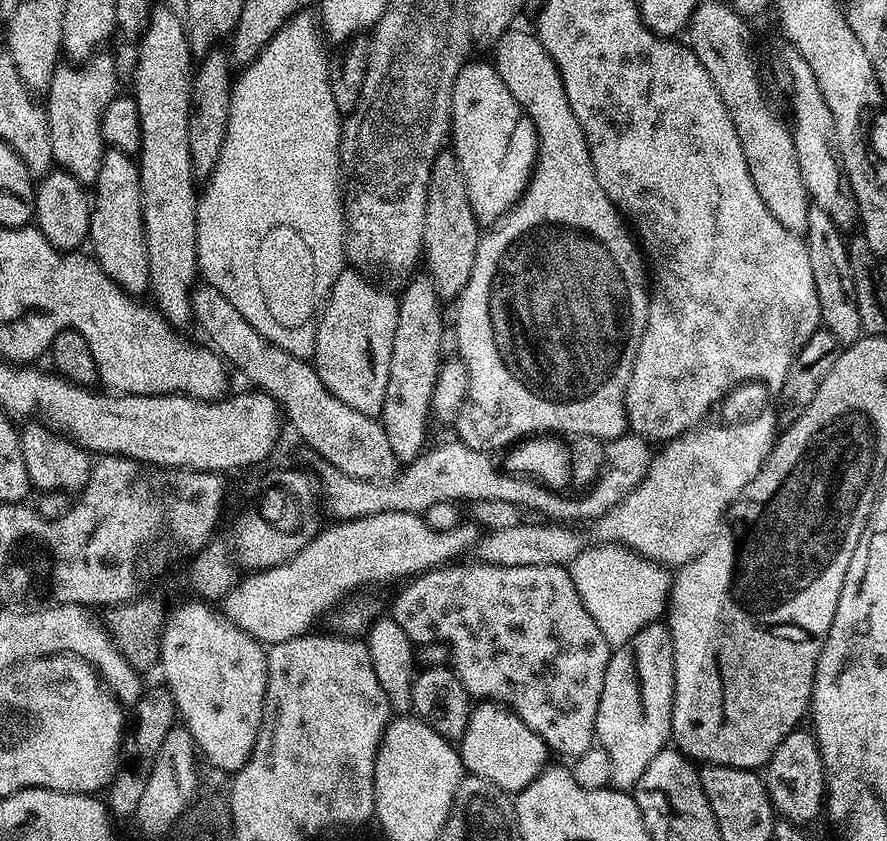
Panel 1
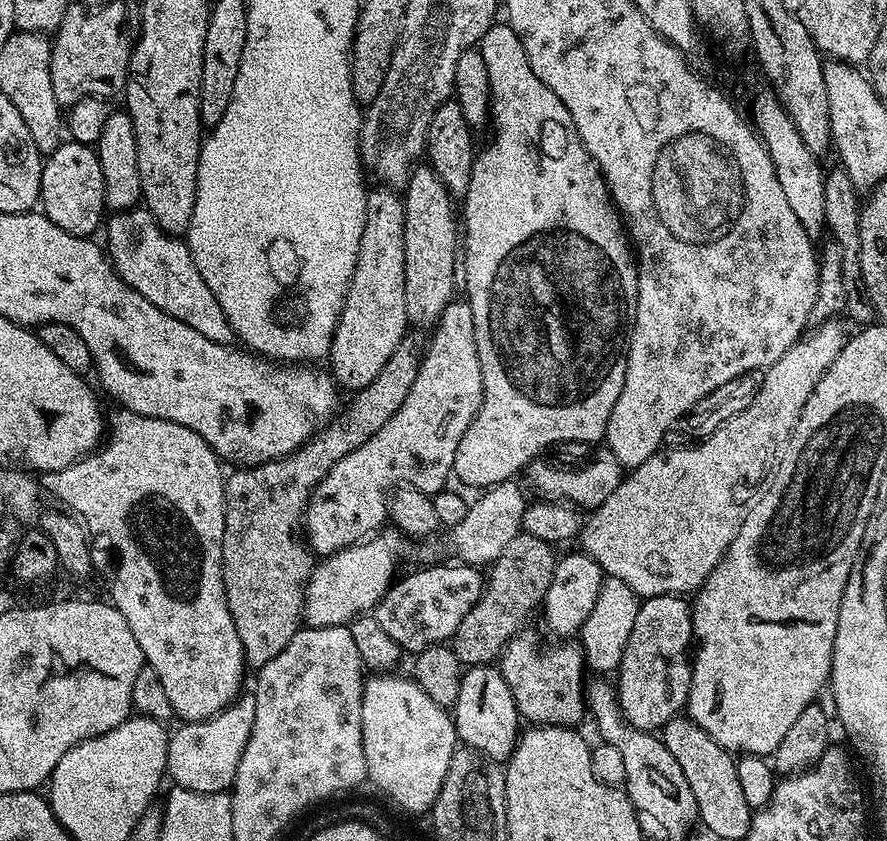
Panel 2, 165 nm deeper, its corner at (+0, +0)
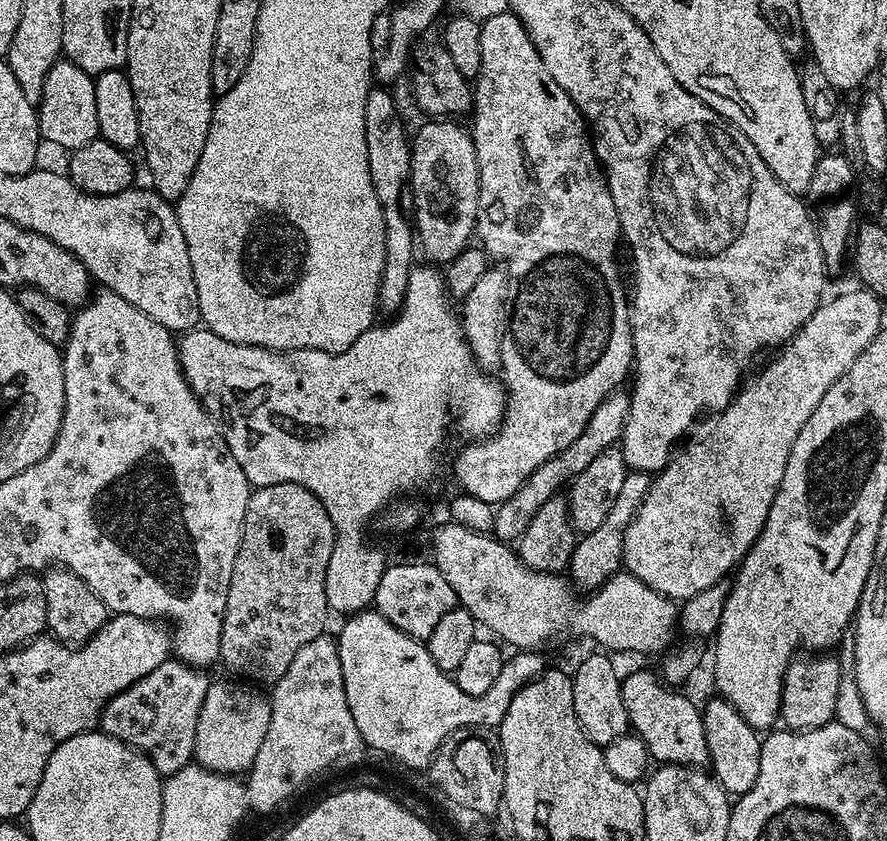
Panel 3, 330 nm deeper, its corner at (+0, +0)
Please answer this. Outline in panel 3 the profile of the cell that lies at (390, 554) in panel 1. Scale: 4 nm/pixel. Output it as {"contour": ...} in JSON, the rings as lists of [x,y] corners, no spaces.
{"contour":[[[617,390],[613,392],[600,403],[598,410],[594,410],[590,422],[586,422],[586,430],[582,435],[574,438],[574,442],[570,442],[570,446],[566,446],[566,450],[554,454],[545,464],[540,464],[538,470],[529,474],[526,482],[522,482],[520,489],[510,499],[495,505],[496,517],[492,523],[492,532],[497,540],[518,541],[521,534],[529,526],[531,518],[538,513],[538,508],[544,502],[557,495],[569,483],[571,477],[576,476],[582,470],[586,470],[586,466],[590,466],[590,462],[594,462],[594,458],[598,458],[598,454],[602,454],[607,448],[613,447],[619,441],[626,422],[629,399],[630,396],[627,391]]]}

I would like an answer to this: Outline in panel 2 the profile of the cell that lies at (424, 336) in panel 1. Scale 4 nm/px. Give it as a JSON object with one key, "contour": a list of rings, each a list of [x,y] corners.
{"contour":[[[430,166],[420,167],[413,167],[408,175],[408,182],[402,188],[402,199],[406,246],[406,314],[409,325],[424,330],[424,327],[427,329],[435,325],[442,310],[446,310],[458,292],[458,208],[452,205],[455,204],[454,197],[446,190],[435,170]]]}

